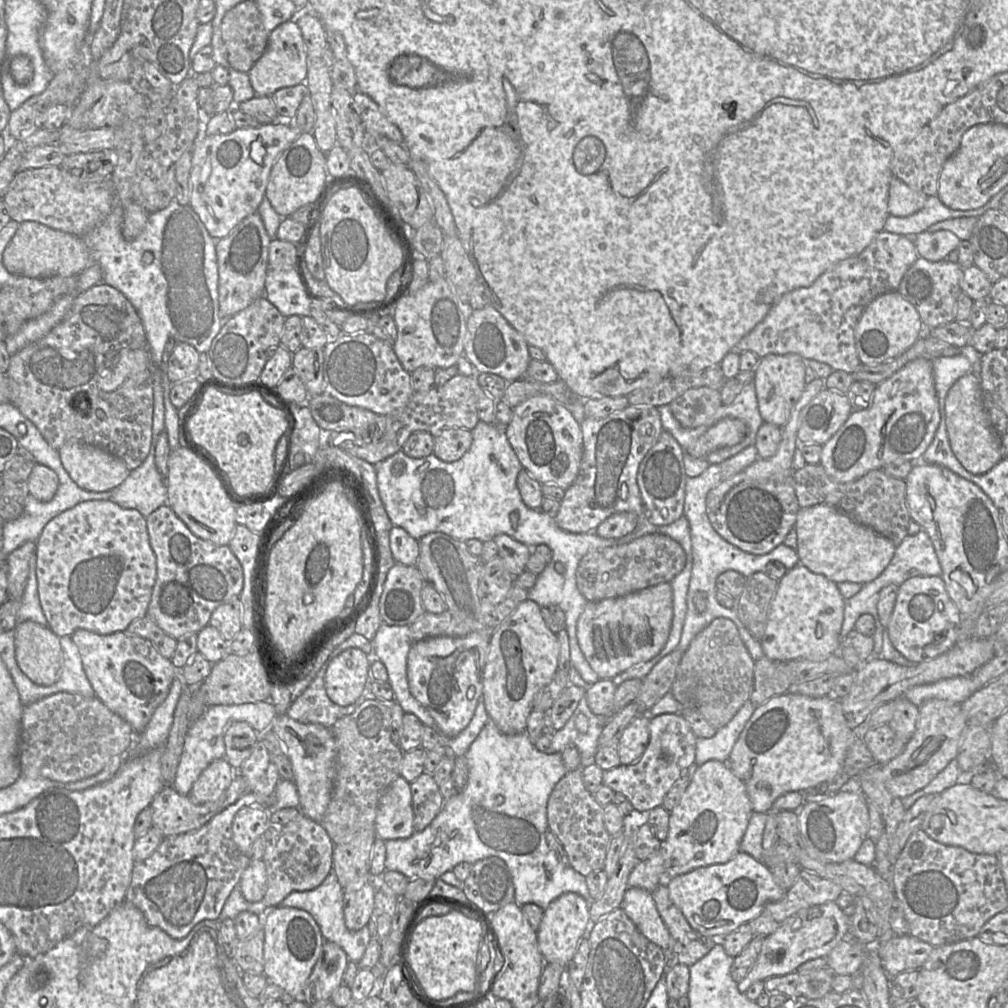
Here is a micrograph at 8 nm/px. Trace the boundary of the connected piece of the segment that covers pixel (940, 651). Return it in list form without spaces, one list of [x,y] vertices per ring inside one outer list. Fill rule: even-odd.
[[[917,576],[899,586],[886,630],[894,648],[910,663],[918,664],[945,654],[957,644],[962,614],[950,598],[941,576]]]

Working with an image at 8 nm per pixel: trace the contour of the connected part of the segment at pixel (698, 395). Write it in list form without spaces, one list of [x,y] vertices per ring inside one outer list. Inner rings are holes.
[[[709,387],[688,389],[669,404],[680,425],[690,429],[705,424],[721,405],[720,391]]]

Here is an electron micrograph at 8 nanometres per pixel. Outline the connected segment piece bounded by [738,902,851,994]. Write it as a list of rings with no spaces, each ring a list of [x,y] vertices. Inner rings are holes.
[[[826,902],[798,911],[764,938],[755,964],[746,977],[738,982],[739,991],[745,994],[754,982],[790,974],[809,960],[827,957],[842,940],[846,939],[850,928],[850,918],[835,902]]]

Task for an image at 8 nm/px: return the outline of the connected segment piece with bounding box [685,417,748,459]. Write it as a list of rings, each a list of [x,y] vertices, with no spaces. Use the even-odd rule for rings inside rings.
[[[725,417],[702,434],[685,452],[698,459],[706,459],[707,455],[724,447],[741,442],[748,433],[746,423],[738,418]]]

